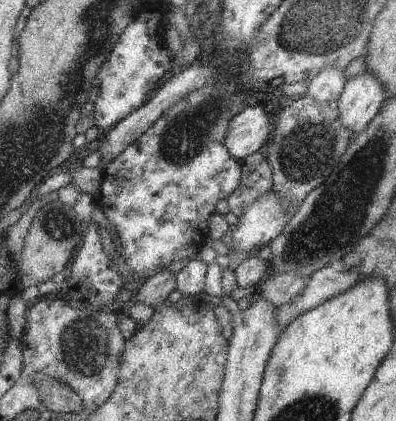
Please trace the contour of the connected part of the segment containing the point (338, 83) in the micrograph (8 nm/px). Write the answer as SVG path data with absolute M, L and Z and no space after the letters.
M328 66L307 83L306 93L314 98L317 104L337 102L346 82L344 70Z

